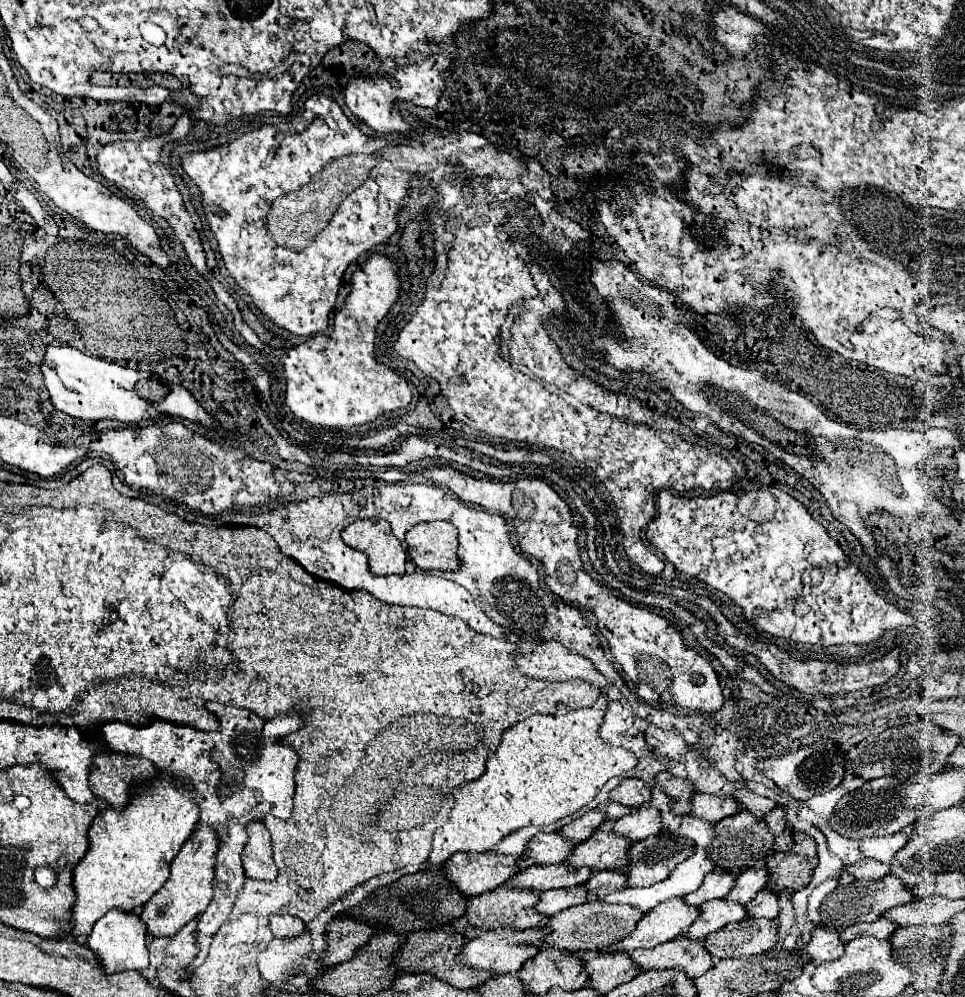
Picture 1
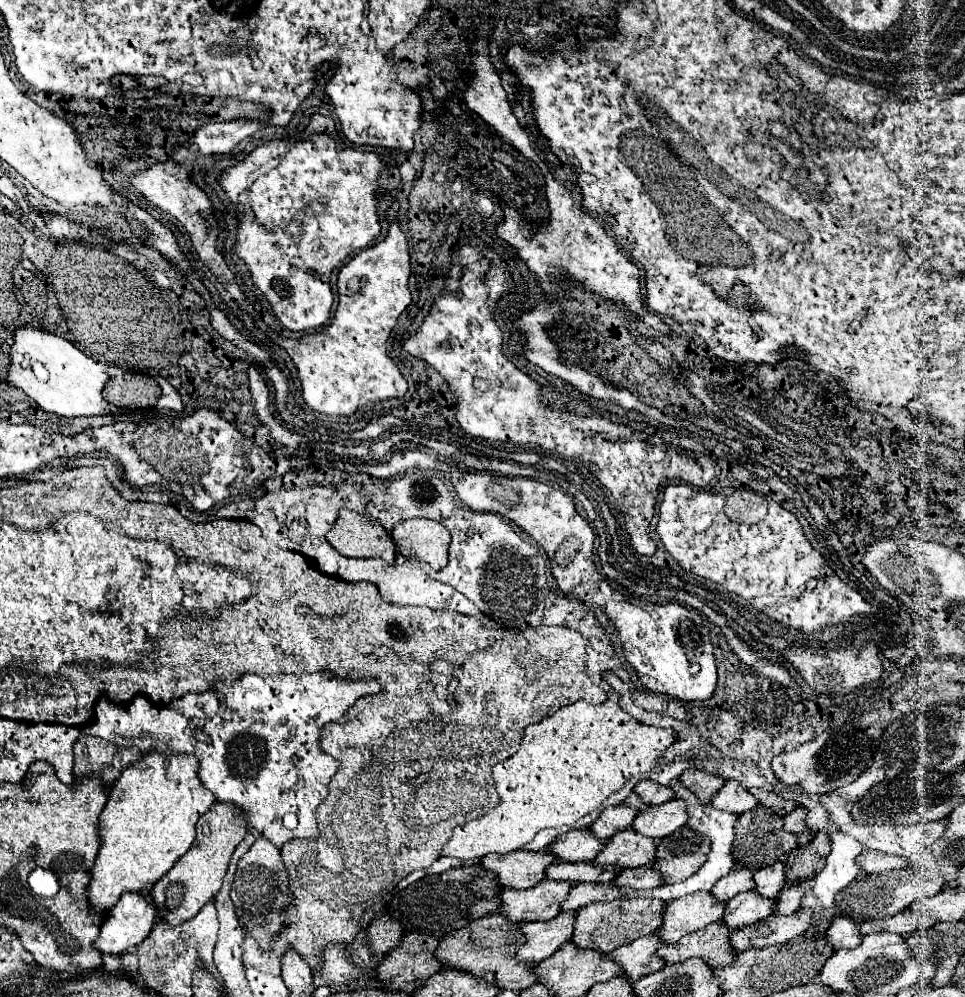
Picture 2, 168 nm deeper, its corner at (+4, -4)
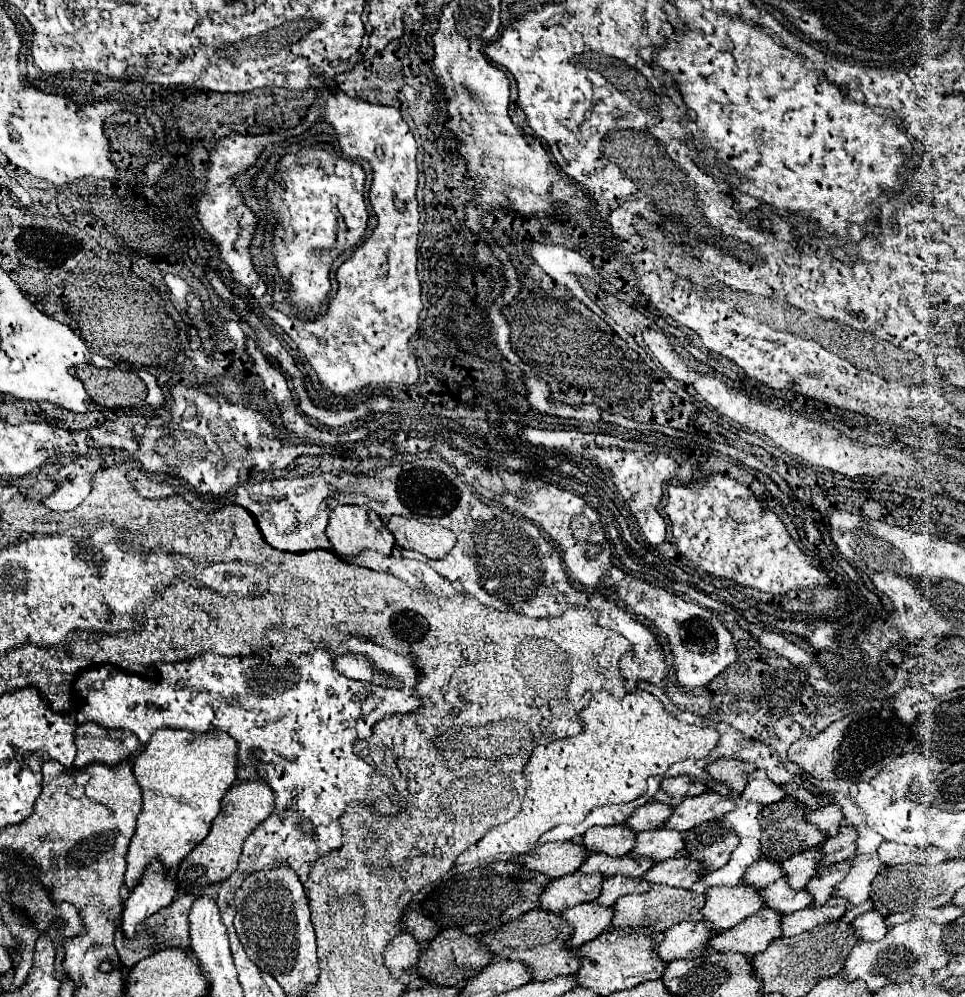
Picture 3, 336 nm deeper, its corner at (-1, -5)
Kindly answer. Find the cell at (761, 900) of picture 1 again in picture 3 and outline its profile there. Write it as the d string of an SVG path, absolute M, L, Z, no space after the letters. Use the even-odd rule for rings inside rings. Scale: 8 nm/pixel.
M843 861L843 863L831 865L831 867L817 869L815 877L811 877L805 887L805 891L811 893L811 897L813 897L813 903L809 907L823 905L831 897L835 883L839 883L849 873L849 867L851 867L851 861Z

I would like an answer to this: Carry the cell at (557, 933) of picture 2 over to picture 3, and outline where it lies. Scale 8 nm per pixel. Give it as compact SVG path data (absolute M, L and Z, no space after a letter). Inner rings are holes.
M583 903L583 905L563 911L561 919L571 927L565 947L577 949L579 945L595 939L599 933L603 933L607 929L611 917L613 917L613 913L609 907L601 907L595 903Z

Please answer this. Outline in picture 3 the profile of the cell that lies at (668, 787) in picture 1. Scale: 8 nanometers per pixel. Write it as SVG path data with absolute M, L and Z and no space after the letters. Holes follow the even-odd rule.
M717 759L717 761L709 763L705 771L715 781L727 785L733 793L741 793L743 785L747 783L749 773L755 771L755 767L751 763L743 763L743 761L735 761L735 759Z

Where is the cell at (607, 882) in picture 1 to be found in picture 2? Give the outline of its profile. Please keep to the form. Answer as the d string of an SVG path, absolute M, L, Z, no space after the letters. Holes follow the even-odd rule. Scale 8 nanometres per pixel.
M650 864L650 866L640 866L634 870L624 870L622 876L614 880L614 884L624 890L644 890L644 888L662 886L664 880L662 880L662 874L656 872L656 868Z

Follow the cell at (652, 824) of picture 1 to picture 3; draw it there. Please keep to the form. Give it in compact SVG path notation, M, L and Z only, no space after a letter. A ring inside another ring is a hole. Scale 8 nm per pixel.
M705 791L703 795L687 797L679 805L673 805L673 813L663 825L675 831L687 831L699 823L713 821L729 813L733 807L735 807L733 799Z

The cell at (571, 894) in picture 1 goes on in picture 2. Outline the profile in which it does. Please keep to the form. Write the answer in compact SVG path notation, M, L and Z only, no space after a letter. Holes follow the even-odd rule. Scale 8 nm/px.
M576 884L570 890L568 900L562 902L562 910L580 910L592 902L610 902L624 894L626 892L622 888L612 884Z

